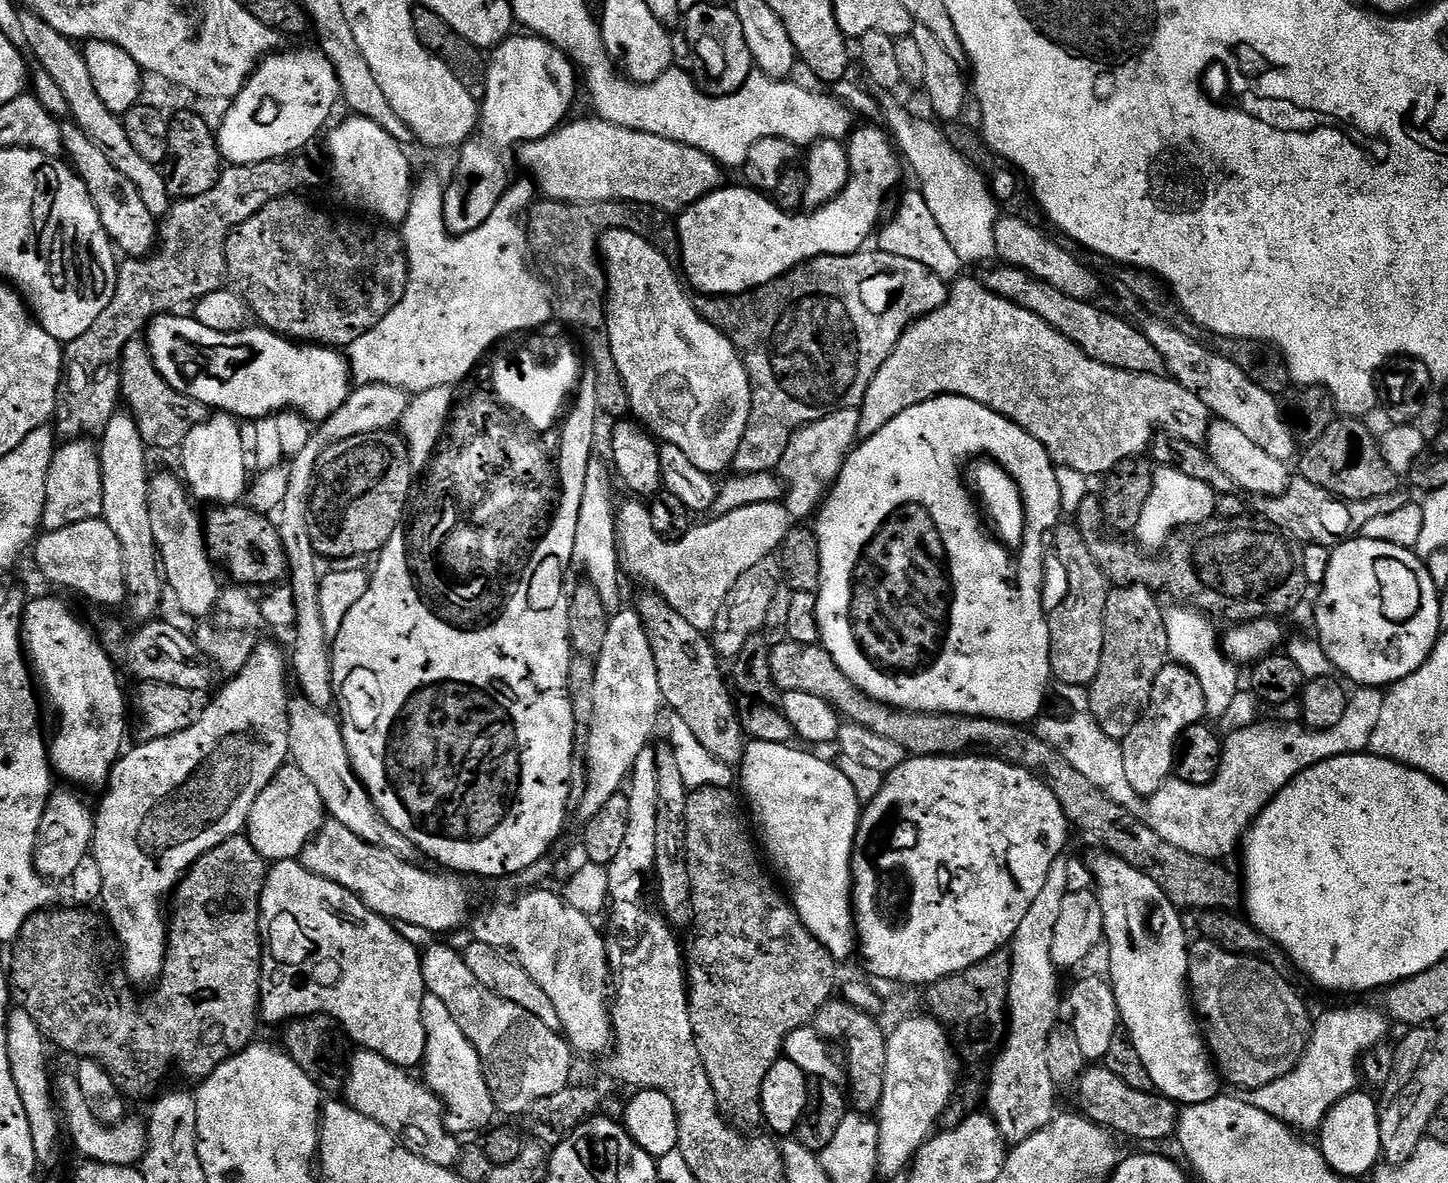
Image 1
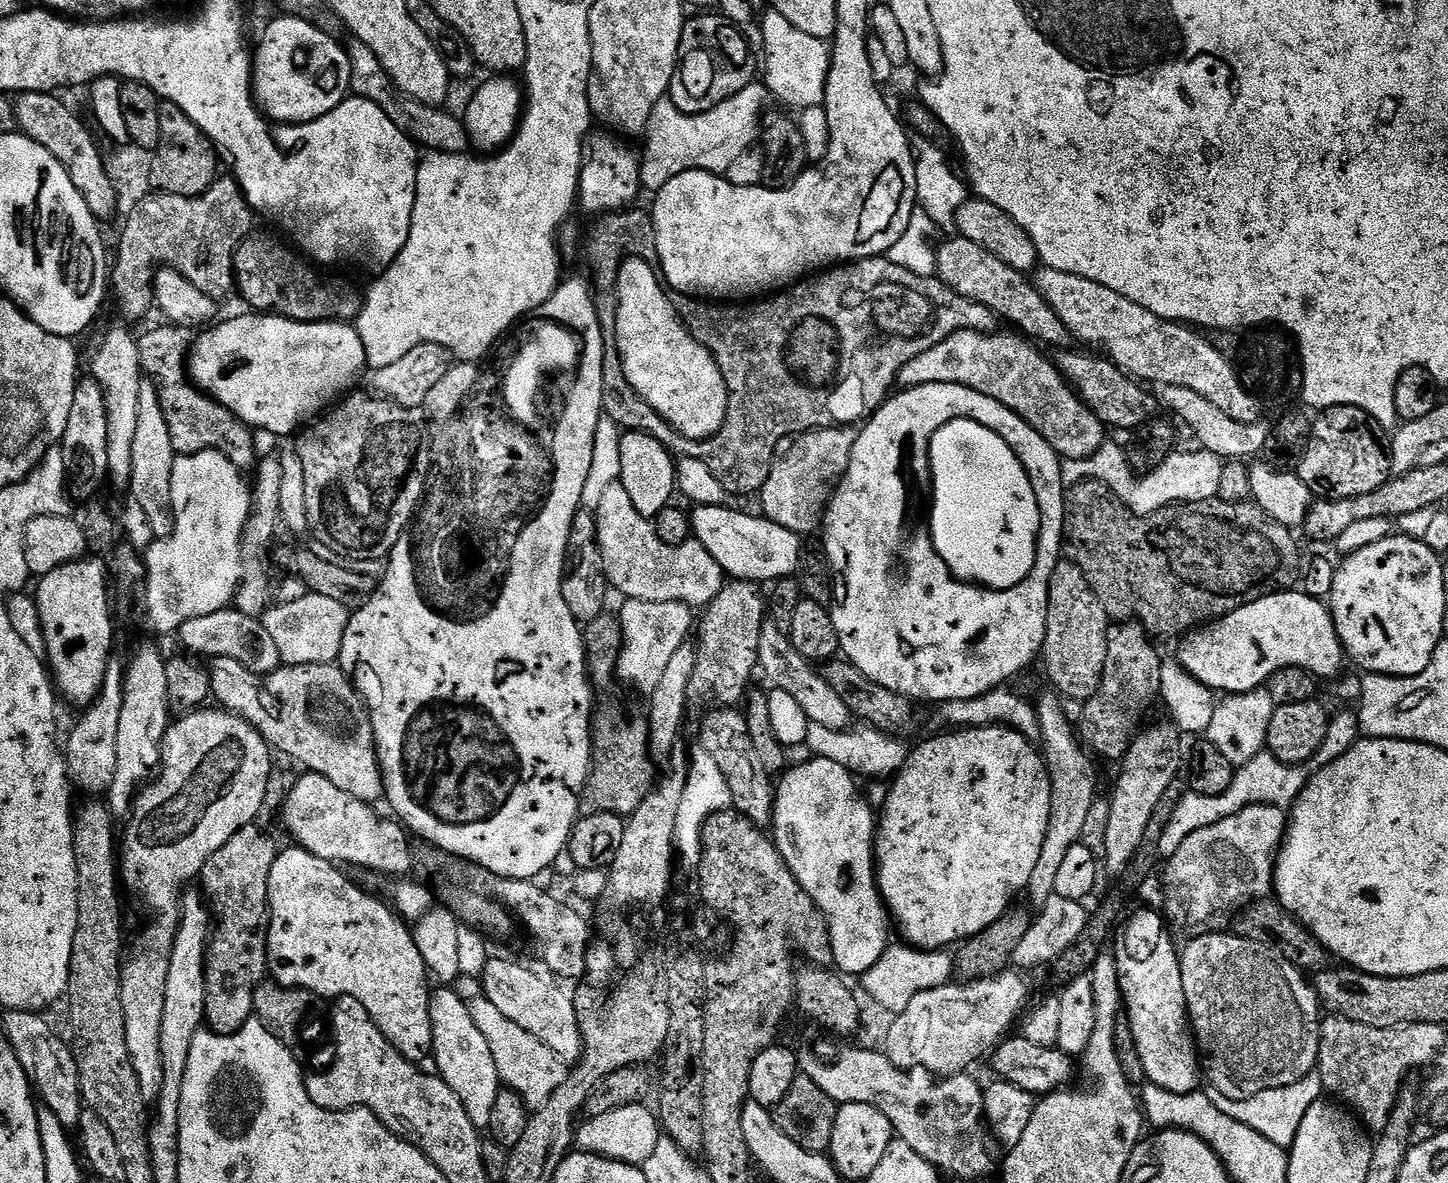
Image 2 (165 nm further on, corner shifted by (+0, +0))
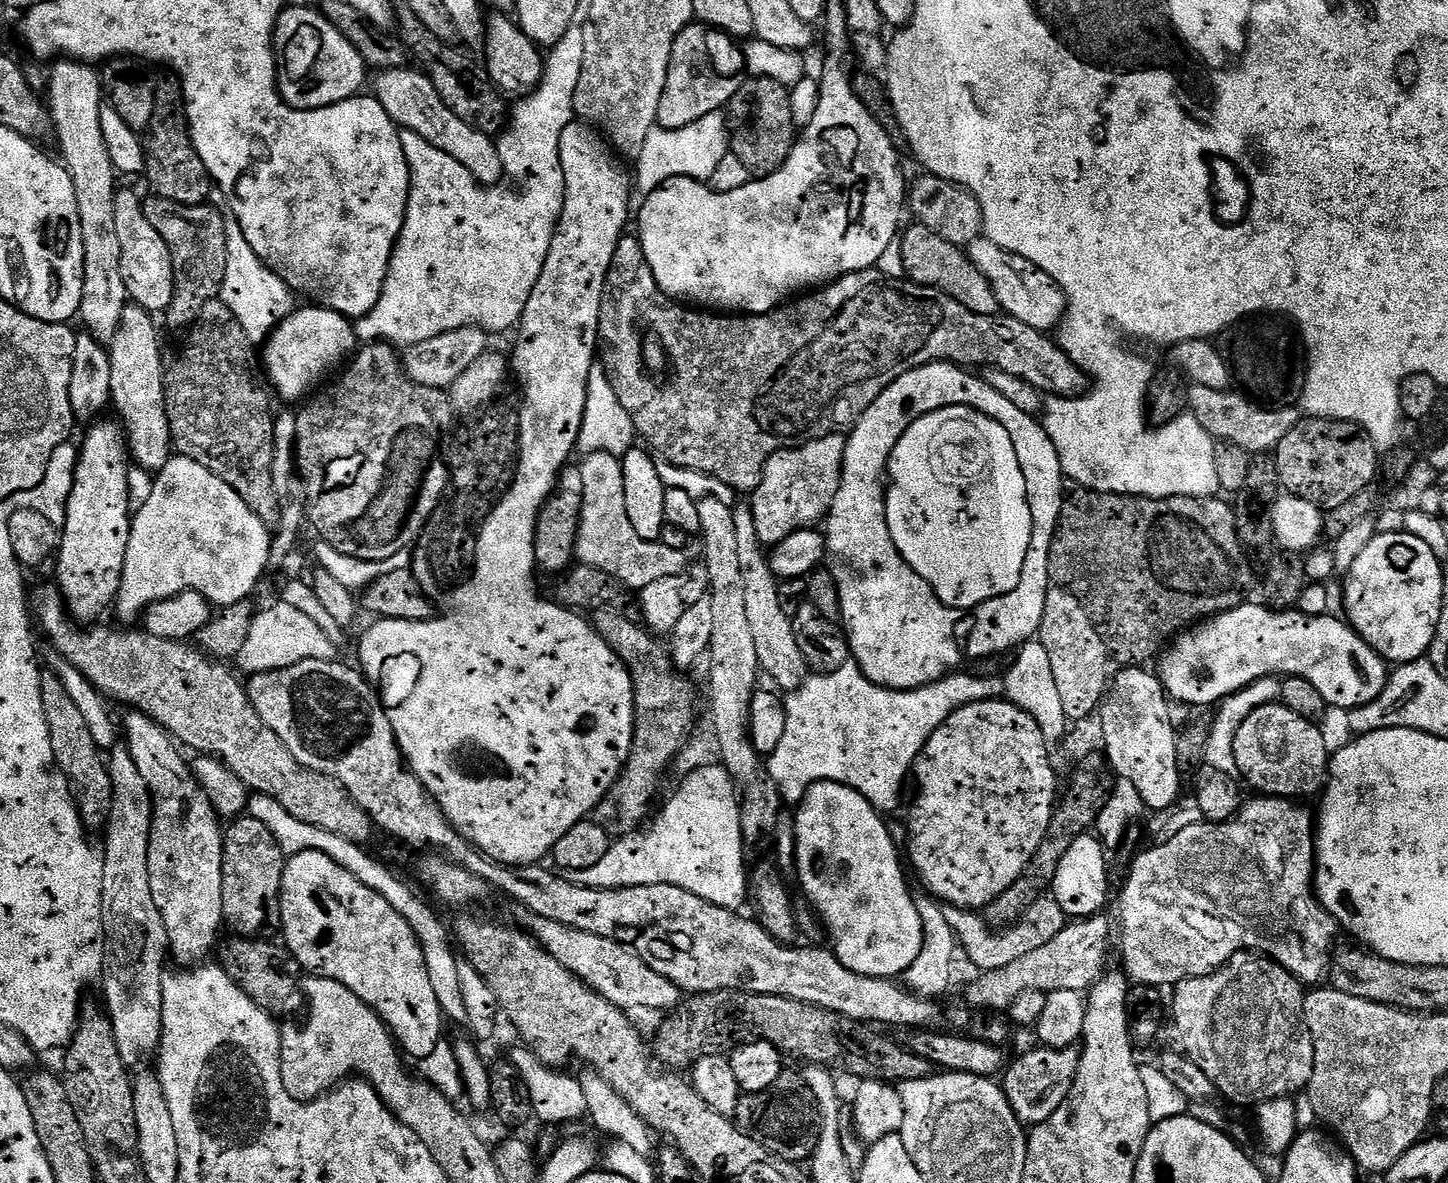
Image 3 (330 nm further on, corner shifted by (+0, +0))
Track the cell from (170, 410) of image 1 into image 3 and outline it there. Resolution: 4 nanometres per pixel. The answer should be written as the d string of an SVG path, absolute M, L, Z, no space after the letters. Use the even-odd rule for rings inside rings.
M218 298L204 307L185 336L180 357L164 369L173 449L220 476L264 524L275 525L280 518L272 473L276 416L269 389L263 383L256 384L252 377L254 345L238 318Z

